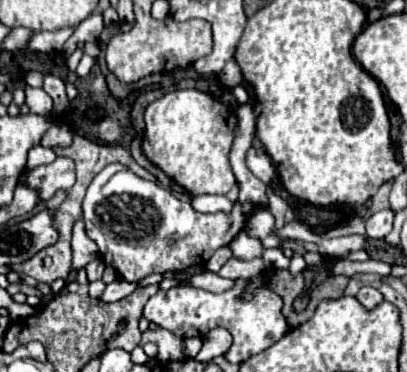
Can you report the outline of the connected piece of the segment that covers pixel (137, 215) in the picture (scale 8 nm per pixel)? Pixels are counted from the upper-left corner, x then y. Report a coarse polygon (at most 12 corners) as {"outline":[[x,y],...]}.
{"outline":[[236,110],[232,214],[196,212],[122,164],[82,204],[102,262],[132,282],[204,266],[244,228],[266,184],[244,162]]}

